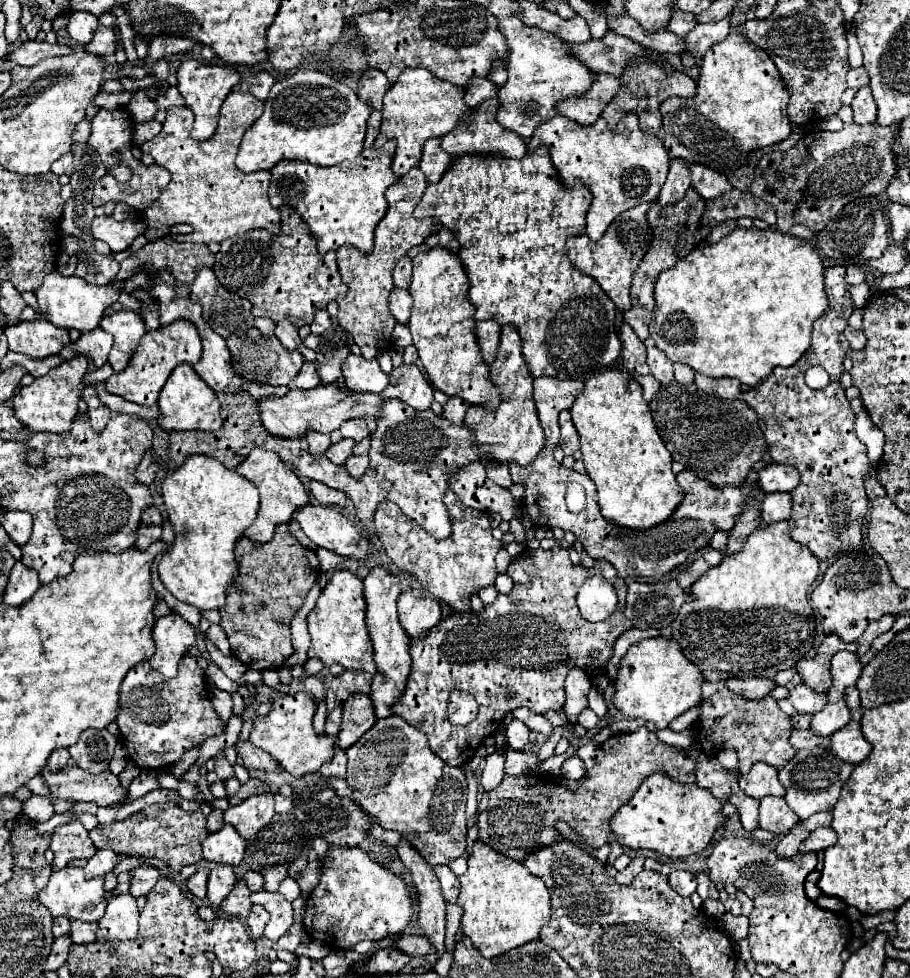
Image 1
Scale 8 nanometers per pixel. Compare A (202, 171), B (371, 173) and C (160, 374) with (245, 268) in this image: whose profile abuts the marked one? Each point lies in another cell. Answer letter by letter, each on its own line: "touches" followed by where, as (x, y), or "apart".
A: touches (255, 229)
B: touches (311, 232)
C: apart

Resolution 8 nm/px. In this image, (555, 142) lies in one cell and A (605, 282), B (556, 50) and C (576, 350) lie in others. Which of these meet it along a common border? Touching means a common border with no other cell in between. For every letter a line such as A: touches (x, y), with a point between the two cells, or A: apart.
A: touches (614, 219)
B: touches (540, 124)
C: touches (565, 183)

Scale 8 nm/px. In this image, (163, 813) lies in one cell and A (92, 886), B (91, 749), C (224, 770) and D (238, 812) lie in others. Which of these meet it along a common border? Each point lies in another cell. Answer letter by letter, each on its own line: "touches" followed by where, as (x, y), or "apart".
A: apart
B: apart
C: apart
D: apart

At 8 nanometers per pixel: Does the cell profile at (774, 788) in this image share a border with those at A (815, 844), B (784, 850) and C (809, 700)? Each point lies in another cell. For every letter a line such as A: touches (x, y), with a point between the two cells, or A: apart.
A: apart
B: apart
C: apart

